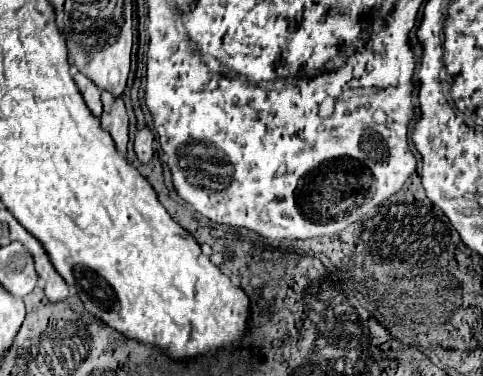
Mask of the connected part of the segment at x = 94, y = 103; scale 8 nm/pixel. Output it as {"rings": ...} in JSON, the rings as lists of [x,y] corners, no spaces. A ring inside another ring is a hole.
{"rings":[[[76,73],[74,81],[76,81],[76,85],[78,85],[78,89],[80,89],[86,105],[88,105],[90,111],[98,117],[98,115],[102,113],[102,103],[100,103],[100,93],[102,93],[102,91],[100,91],[100,87],[98,87],[94,81],[90,81],[88,77],[84,77],[82,73]]]}

